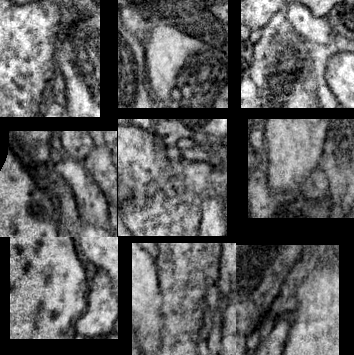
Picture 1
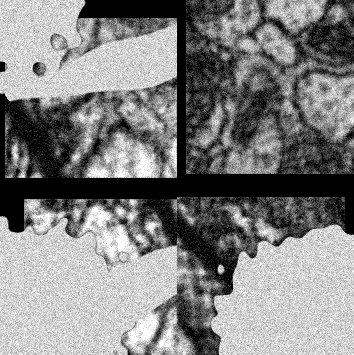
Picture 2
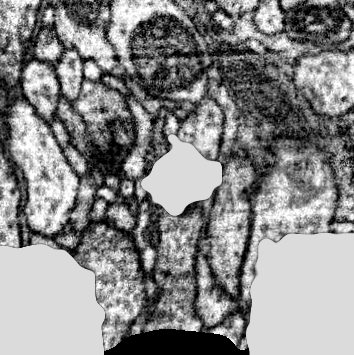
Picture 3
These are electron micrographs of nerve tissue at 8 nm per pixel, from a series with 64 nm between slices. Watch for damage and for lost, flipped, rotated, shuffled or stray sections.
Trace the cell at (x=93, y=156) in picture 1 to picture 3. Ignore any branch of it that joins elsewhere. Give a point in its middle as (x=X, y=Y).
(x=69, y=70)

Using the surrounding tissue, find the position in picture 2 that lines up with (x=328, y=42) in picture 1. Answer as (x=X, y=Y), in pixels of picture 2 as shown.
(x=298, y=64)

